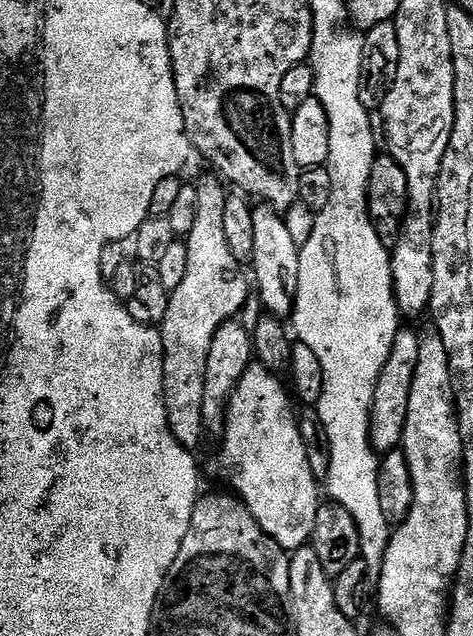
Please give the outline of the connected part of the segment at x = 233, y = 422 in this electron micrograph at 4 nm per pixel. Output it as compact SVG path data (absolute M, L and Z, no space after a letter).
M253 364L238 380L224 416L220 470L240 501L247 504L254 520L258 520L262 532L283 550L295 552L312 541L322 490L314 472L310 472L298 410L292 407L287 388L276 378L279 377L267 367Z

